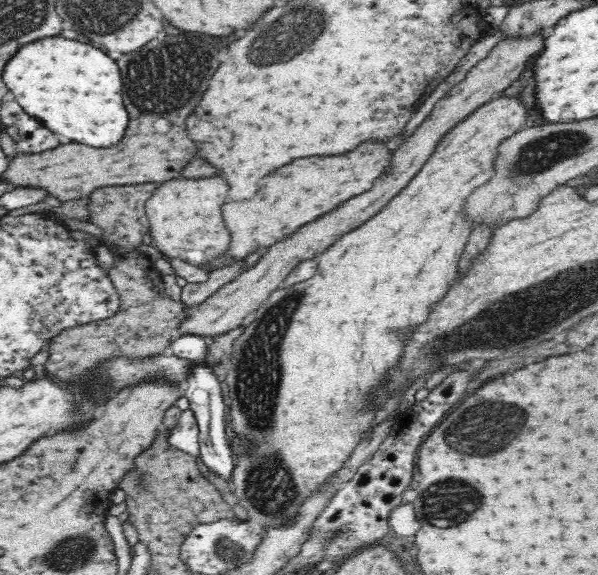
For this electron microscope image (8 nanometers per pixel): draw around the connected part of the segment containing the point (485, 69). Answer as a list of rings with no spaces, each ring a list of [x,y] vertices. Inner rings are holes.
[[[540,28],[531,34],[520,34],[519,36],[504,36],[498,41],[487,56],[469,69],[464,79],[456,84],[448,93],[439,99],[430,115],[416,130],[415,134],[400,145],[399,150],[390,159],[390,171],[383,173],[382,177],[376,179],[374,187],[369,188],[366,193],[356,195],[348,201],[344,201],[334,211],[305,225],[296,235],[292,235],[286,241],[280,241],[278,245],[270,247],[263,258],[249,270],[240,272],[236,279],[220,287],[214,295],[211,295],[200,305],[191,309],[189,316],[180,322],[178,336],[197,335],[198,337],[209,337],[210,341],[218,335],[230,333],[238,327],[243,327],[243,321],[275,290],[280,288],[288,277],[288,274],[302,260],[317,257],[330,247],[339,237],[352,231],[355,227],[362,225],[376,212],[379,212],[392,197],[404,189],[436,149],[443,135],[451,130],[460,120],[470,115],[477,107],[490,101],[494,95],[508,89],[516,79],[522,77],[526,65],[532,61],[532,57],[540,55],[544,49],[546,29]]]

